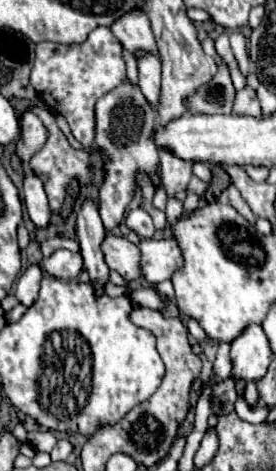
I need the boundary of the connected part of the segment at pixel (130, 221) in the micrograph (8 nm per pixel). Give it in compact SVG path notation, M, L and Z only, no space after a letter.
M141 207L131 209L129 215L127 215L127 219L125 219L125 223L127 223L129 229L133 229L133 231L135 231L139 237L143 237L143 239L151 239L151 237L155 235L153 221L151 221L149 213L147 213L145 209L141 209Z

